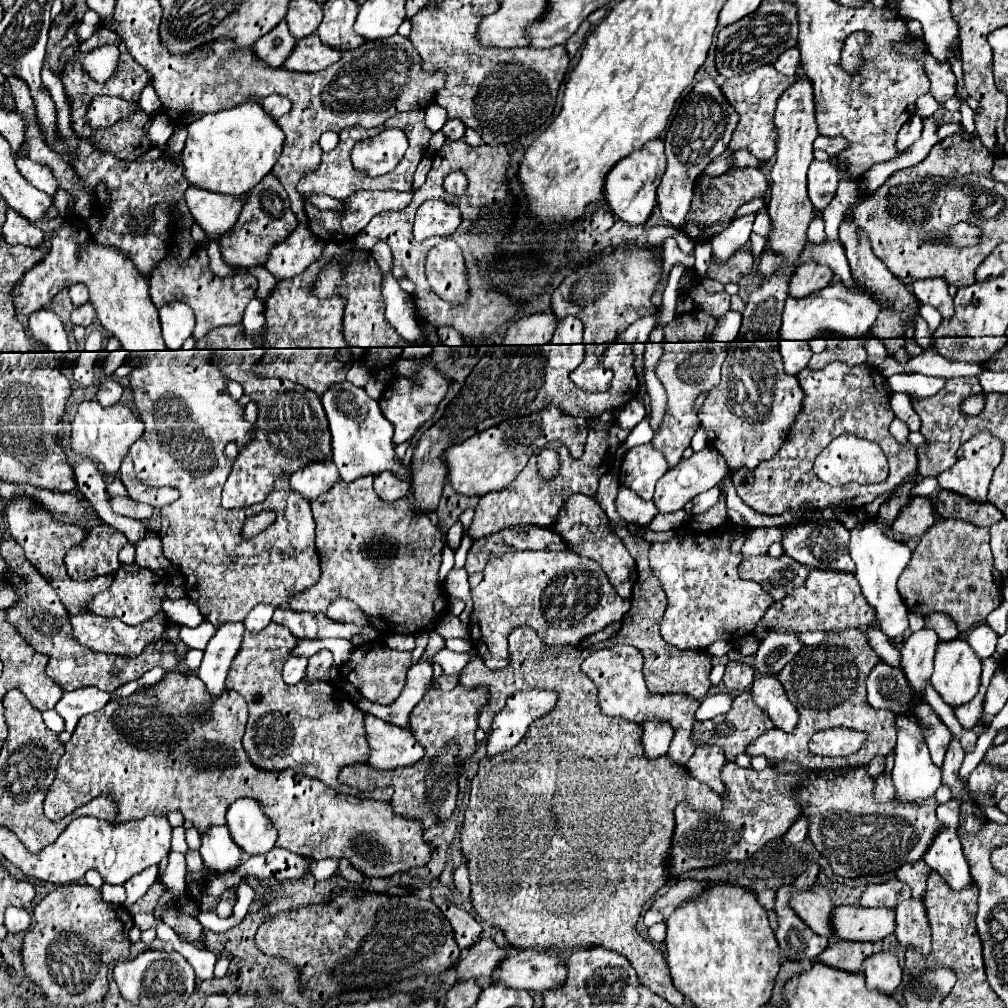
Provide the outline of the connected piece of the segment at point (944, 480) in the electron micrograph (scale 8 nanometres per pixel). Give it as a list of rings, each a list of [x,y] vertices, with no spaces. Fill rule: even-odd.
[[[981,432],[981,434],[973,436],[971,440],[967,440],[959,448],[957,462],[949,470],[945,470],[937,476],[939,486],[945,488],[945,490],[951,490],[951,492],[957,492],[961,496],[967,496],[975,502],[985,502],[993,470],[1001,460],[1001,450],[1003,450],[1003,444],[999,444],[999,440],[995,440],[995,436],[991,436],[989,432]]]

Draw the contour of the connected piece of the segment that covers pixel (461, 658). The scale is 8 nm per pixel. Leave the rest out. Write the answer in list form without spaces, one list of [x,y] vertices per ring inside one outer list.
[[[443,648],[433,658],[433,662],[441,664],[445,674],[457,674],[463,670],[463,666],[467,664],[469,660],[469,654],[457,654],[457,652],[451,652],[449,648]]]

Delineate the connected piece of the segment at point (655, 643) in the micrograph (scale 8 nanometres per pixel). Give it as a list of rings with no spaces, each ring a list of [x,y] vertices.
[[[605,474],[599,482],[599,490],[595,494],[595,500],[599,502],[599,506],[603,508],[603,512],[607,514],[607,518],[611,520],[611,528],[613,532],[617,532],[617,536],[623,540],[623,544],[627,546],[627,550],[631,552],[631,556],[637,562],[637,582],[633,586],[633,594],[631,594],[631,610],[623,616],[621,624],[623,628],[619,630],[619,636],[629,636],[629,644],[631,646],[639,646],[639,652],[645,658],[643,664],[643,676],[647,682],[649,692],[655,694],[689,694],[695,696],[697,700],[705,698],[709,694],[711,682],[709,682],[709,672],[711,672],[711,656],[703,650],[679,650],[671,644],[667,644],[661,636],[661,618],[665,614],[667,608],[667,596],[663,592],[663,586],[659,584],[659,580],[655,578],[655,574],[649,568],[649,542],[645,542],[643,538],[637,538],[635,534],[631,534],[627,530],[627,522],[615,512],[615,496],[617,496],[617,488],[619,488],[619,480],[615,474]]]

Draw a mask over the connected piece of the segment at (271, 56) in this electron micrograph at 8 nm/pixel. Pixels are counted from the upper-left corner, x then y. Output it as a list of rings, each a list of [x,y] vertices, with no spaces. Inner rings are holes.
[[[281,20],[281,24],[277,24],[271,32],[261,36],[253,44],[253,54],[259,62],[271,68],[279,68],[293,48],[295,48],[295,38],[289,34],[285,20]]]

